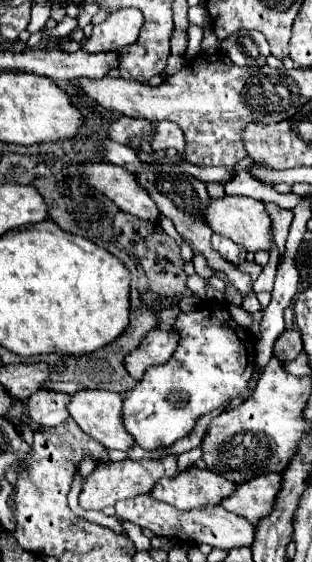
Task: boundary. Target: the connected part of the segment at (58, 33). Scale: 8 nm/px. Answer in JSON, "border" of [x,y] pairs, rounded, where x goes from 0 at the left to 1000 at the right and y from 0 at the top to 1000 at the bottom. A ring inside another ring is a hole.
{"border":[[[212,28],[199,39],[186,39],[186,43],[179,43],[179,50],[167,50],[167,53],[154,53],[154,50],[135,50],[135,57],[147,57],[154,64],[199,68],[199,64],[224,60],[237,50],[244,50],[244,32],[224,32],[224,28]]]}

